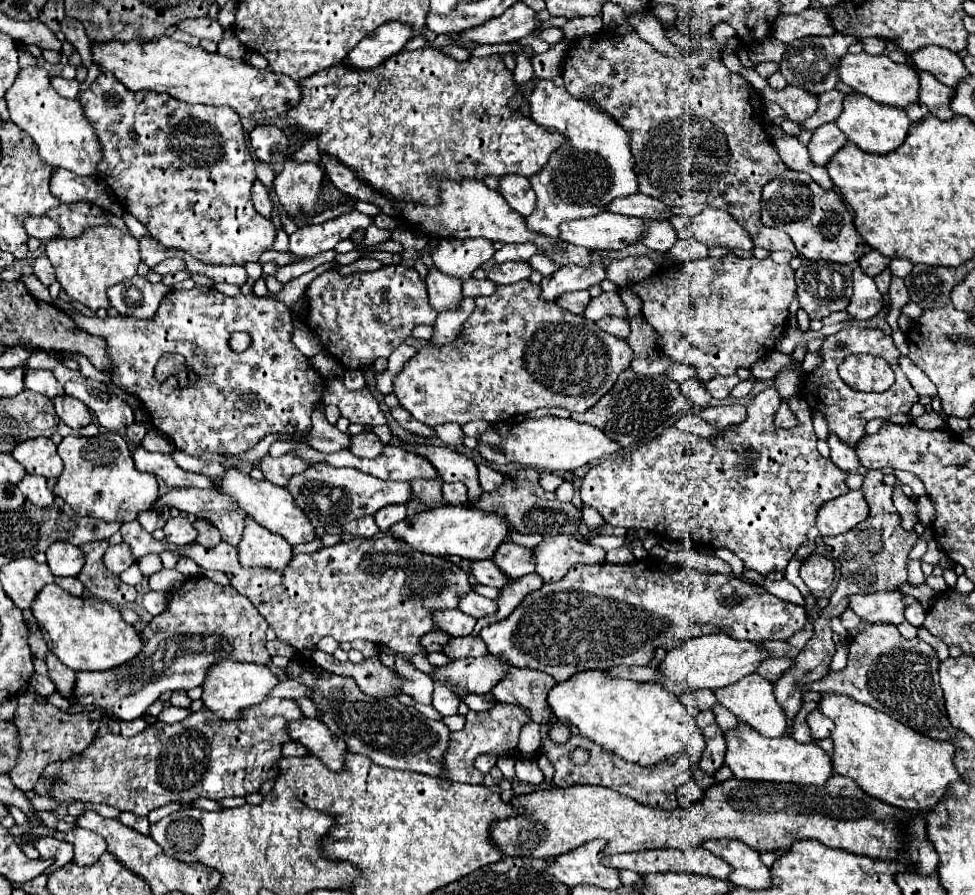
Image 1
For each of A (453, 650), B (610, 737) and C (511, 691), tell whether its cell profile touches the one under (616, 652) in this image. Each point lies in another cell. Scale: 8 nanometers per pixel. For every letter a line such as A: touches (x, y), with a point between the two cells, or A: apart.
A: touches (484, 643)
B: touches (580, 671)
C: touches (536, 669)

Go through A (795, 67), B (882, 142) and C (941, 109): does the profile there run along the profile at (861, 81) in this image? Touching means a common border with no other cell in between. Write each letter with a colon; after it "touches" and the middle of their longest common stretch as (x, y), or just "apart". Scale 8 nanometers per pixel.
A: touches (838, 65)
B: touches (877, 102)
C: touches (918, 78)

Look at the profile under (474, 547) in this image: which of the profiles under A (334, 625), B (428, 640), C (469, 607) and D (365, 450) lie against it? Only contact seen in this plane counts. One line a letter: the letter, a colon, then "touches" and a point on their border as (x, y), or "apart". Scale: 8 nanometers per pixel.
A: touches (412, 546)
B: apart
C: apart
D: apart

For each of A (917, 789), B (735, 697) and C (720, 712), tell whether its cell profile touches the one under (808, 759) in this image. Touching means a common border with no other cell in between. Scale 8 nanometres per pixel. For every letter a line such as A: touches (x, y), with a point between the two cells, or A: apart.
A: touches (831, 763)
B: touches (758, 730)
C: touches (731, 728)

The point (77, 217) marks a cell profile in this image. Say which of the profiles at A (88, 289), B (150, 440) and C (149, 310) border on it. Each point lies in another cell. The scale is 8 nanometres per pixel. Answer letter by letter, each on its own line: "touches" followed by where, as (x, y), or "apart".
A: touches (83, 230)
B: apart
C: apart

